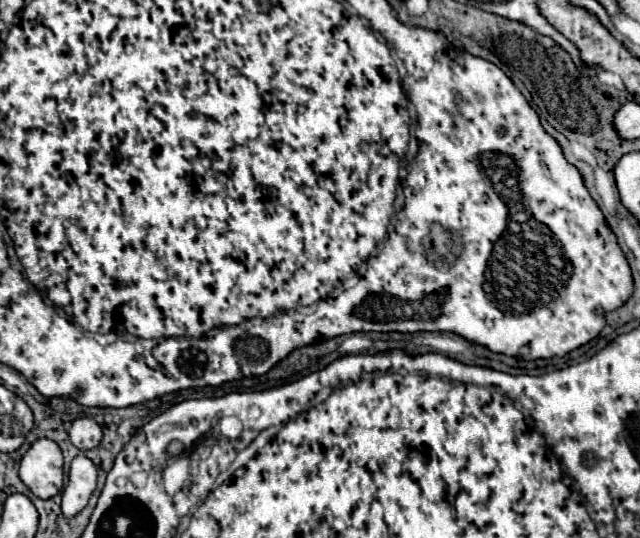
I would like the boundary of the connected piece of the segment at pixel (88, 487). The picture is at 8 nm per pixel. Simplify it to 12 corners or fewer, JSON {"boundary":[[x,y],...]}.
{"boundary":[[75,456],[63,490],[63,514],[79,514],[97,486],[95,464]]}

